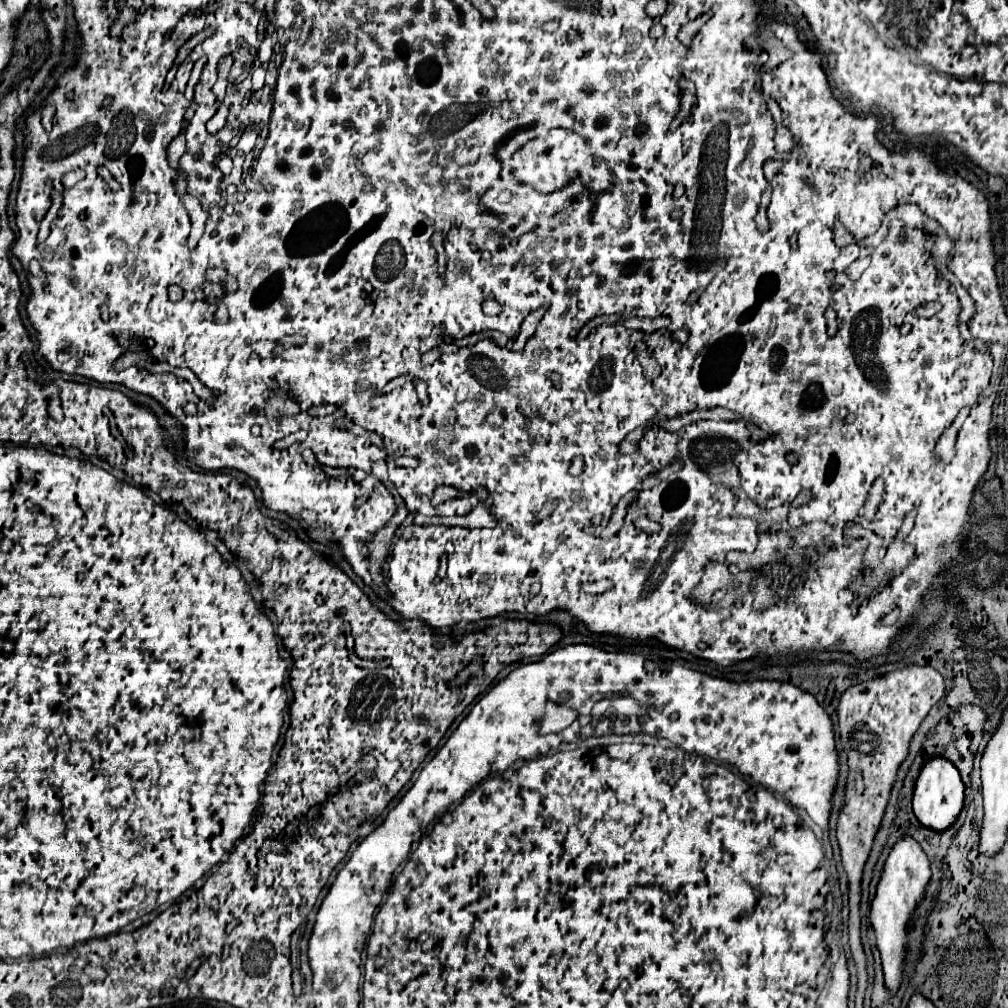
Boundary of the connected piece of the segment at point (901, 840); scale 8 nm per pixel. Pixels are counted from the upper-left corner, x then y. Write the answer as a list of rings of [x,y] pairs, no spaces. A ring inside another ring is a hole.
[[[909,834],[899,836],[885,860],[875,898],[871,902],[871,912],[869,912],[869,920],[875,930],[875,938],[877,938],[877,948],[881,952],[881,960],[883,960],[887,988],[891,992],[895,992],[901,982],[901,962],[905,956],[905,942],[907,942],[907,930],[905,930],[907,920],[909,920],[917,900],[923,896],[929,876],[931,876],[929,860],[927,860],[925,852],[921,850],[919,842]]]

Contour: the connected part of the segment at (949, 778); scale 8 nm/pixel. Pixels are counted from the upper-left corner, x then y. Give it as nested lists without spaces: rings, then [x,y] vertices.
[[[945,756],[927,758],[919,770],[917,780],[915,780],[913,812],[921,824],[941,832],[941,830],[949,828],[955,822],[955,818],[959,816],[961,806],[963,806],[963,790],[965,790],[965,786],[961,782],[959,770]]]

